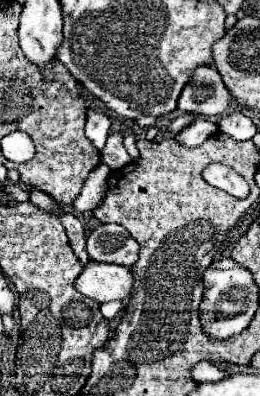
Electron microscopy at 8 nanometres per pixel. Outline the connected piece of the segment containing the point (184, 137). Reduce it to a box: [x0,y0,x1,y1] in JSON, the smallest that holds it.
[175,118,217,146]

